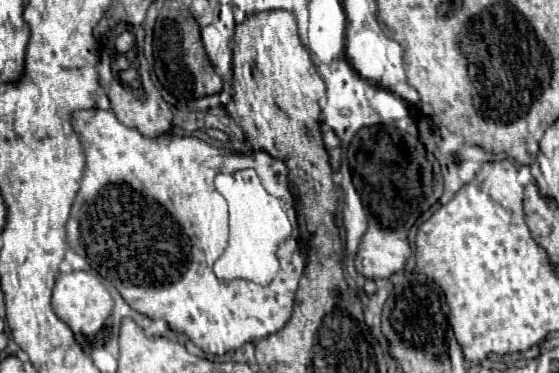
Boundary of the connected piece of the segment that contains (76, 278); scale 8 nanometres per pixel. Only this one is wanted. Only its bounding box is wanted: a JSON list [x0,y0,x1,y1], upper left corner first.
[53,270,113,336]

